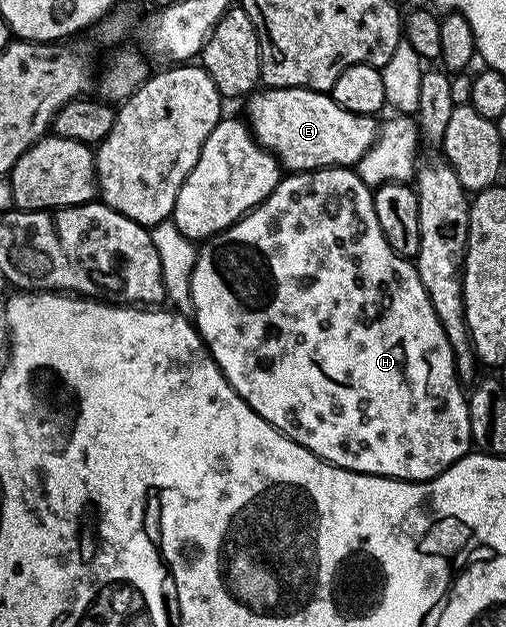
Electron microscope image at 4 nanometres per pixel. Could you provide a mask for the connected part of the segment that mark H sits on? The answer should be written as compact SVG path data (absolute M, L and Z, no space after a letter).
M327 166L324 170L287 173L278 187L255 210L198 246L196 264L192 268L190 295L194 305L192 321L230 387L261 418L268 420L268 424L325 462L381 478L426 482L443 474L453 462L471 453L470 404L464 390L462 394L464 386L454 369L454 353L448 344L448 336L444 336L444 328L432 308L432 300L428 300L428 292L420 280L417 265L411 259L401 258L388 244L388 240L384 240L384 232L380 232L380 220L376 220L371 187L366 186L353 169Z

